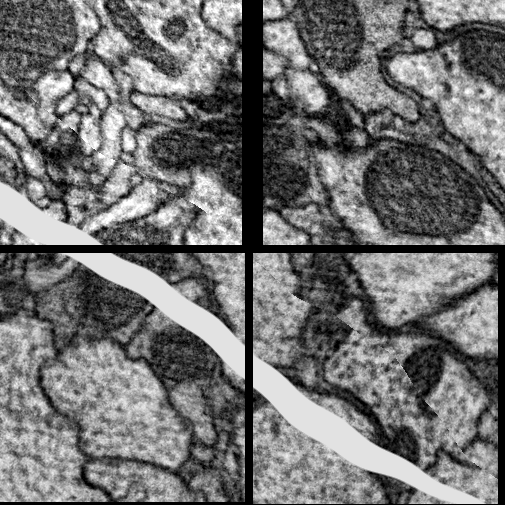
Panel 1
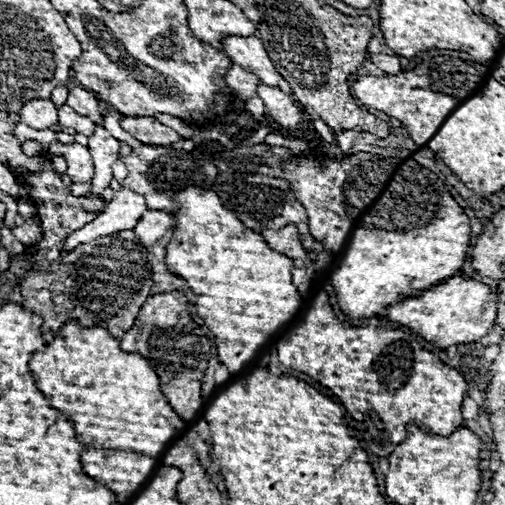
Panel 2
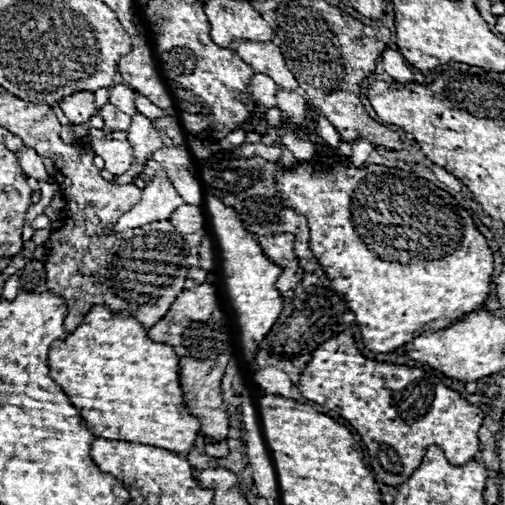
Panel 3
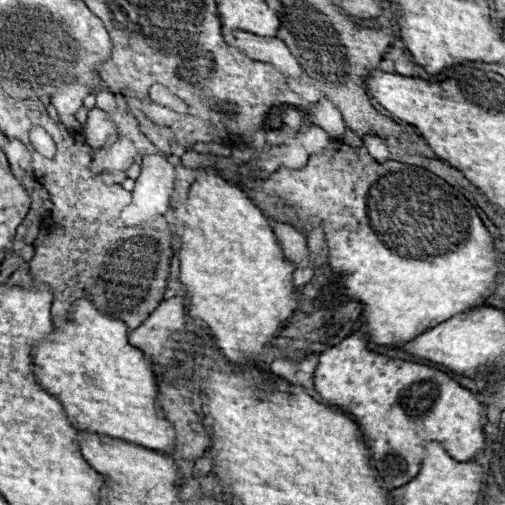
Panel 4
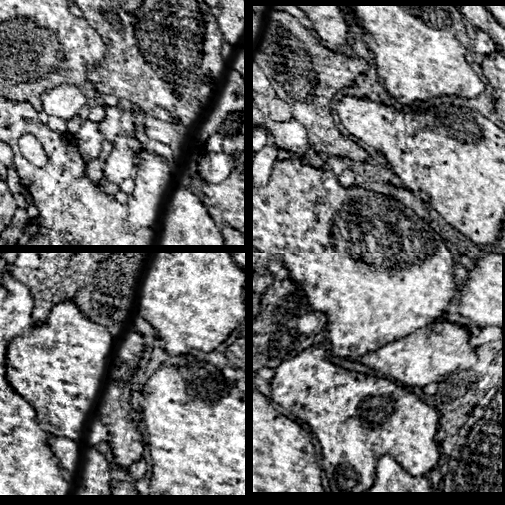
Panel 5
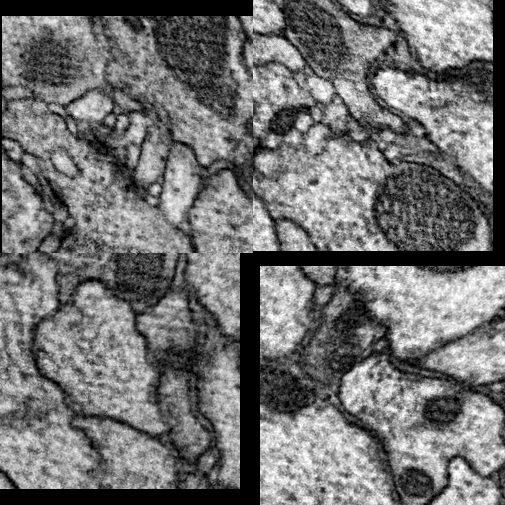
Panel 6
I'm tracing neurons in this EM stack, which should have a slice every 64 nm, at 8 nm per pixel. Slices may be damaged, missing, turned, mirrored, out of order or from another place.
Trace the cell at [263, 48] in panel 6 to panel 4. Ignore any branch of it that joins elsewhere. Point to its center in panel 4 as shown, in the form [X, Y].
[274, 51]

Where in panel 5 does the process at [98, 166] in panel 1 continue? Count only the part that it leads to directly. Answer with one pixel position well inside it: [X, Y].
[122, 162]

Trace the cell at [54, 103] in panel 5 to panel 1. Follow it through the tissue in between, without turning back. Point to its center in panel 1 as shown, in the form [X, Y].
[52, 87]

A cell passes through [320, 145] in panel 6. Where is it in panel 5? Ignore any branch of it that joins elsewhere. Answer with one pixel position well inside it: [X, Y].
[262, 167]

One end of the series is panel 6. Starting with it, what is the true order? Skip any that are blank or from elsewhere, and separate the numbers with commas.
6, 5, 4, 3, 2, 1

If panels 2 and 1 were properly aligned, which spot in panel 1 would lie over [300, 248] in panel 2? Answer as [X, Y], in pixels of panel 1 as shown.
[318, 227]

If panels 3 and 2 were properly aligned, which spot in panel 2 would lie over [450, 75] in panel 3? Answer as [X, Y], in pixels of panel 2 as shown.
[436, 62]

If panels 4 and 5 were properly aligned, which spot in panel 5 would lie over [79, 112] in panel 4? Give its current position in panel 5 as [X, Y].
[72, 122]

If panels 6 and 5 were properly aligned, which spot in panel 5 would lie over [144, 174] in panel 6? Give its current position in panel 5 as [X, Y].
[116, 169]

